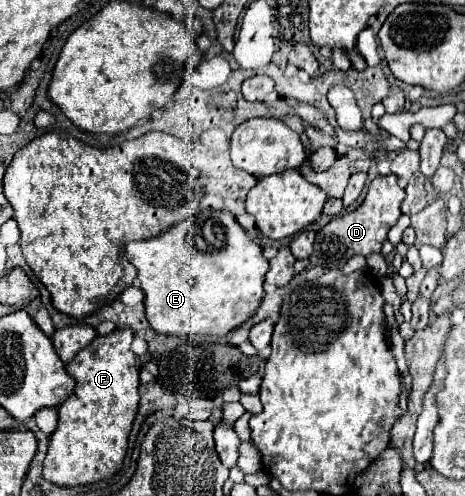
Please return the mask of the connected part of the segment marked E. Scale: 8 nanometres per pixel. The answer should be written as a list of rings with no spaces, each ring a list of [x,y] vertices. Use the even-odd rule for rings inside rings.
[[[215,210],[211,218],[205,220],[183,220],[175,226],[171,226],[167,232],[161,232],[159,236],[147,238],[147,240],[135,240],[129,242],[125,246],[125,256],[127,260],[137,268],[137,278],[141,282],[141,290],[145,292],[145,312],[147,312],[147,320],[151,324],[151,328],[159,334],[171,334],[171,336],[195,336],[195,334],[215,334],[215,336],[225,336],[229,330],[241,326],[247,318],[251,318],[255,314],[255,310],[261,304],[263,298],[263,282],[265,282],[265,274],[269,268],[269,260],[263,256],[261,246],[247,234],[247,230],[235,220],[235,216],[231,212],[223,212],[223,210]]]

